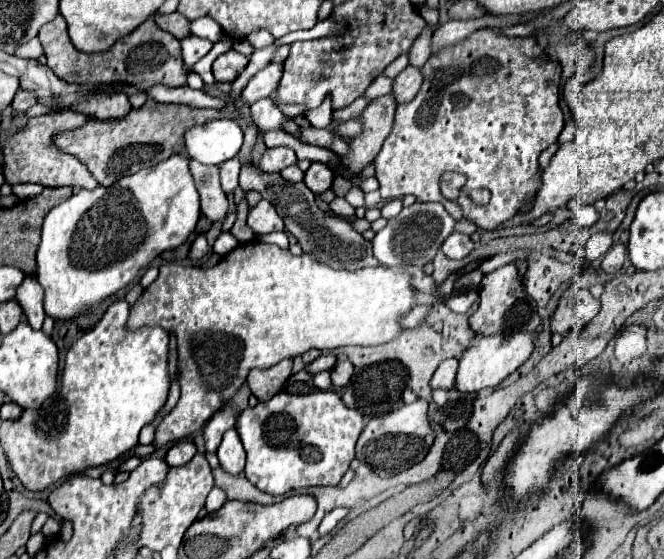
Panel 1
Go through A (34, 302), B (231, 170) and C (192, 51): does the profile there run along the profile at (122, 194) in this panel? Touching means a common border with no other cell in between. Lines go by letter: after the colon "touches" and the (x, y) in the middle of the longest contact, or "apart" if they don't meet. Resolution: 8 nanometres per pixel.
A: touches (43, 292)
B: apart
C: apart

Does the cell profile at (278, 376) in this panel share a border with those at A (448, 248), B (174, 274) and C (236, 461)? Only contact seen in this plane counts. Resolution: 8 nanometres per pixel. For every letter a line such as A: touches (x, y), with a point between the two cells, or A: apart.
A: apart
B: touches (266, 368)
C: apart

